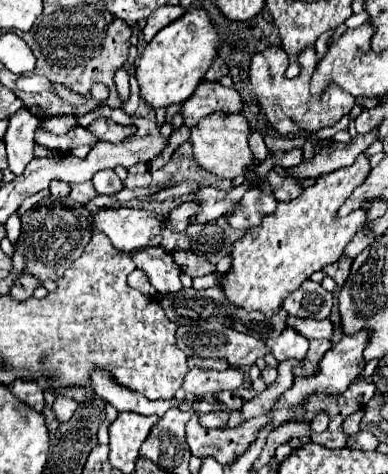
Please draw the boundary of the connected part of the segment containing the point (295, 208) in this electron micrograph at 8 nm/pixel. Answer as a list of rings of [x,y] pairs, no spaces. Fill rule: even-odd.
[[[362,153],[354,165],[320,175],[316,185],[306,187],[298,199],[290,203],[278,203],[276,211],[264,217],[256,229],[248,229],[232,245],[232,267],[222,281],[222,291],[228,301],[232,301],[236,307],[260,311],[266,317],[272,317],[280,311],[282,301],[306,279],[310,279],[314,271],[322,271],[326,265],[336,263],[342,257],[344,247],[362,227],[368,205],[344,219],[338,219],[336,211],[350,197],[350,193],[364,183],[368,173],[370,163]]]

